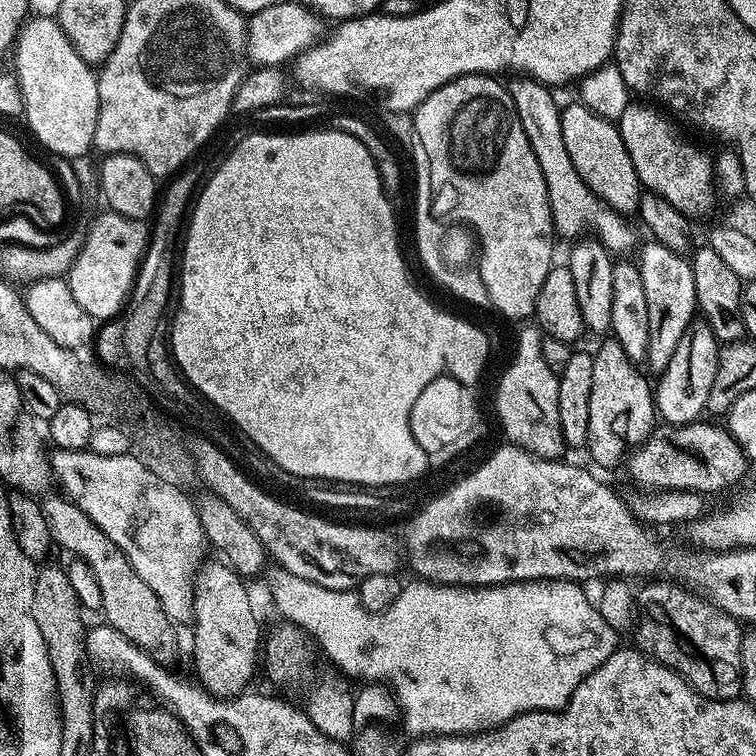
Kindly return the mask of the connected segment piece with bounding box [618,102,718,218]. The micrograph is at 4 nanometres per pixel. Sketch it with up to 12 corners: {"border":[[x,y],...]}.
{"border":[[663,111],[618,121],[641,185],[683,216],[708,216],[714,160]]}

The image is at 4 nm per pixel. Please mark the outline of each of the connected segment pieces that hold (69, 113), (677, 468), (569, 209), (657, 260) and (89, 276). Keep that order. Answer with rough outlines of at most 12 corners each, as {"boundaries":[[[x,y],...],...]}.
{"boundaries":[[[59,20],[14,45],[23,119],[56,158],[84,156],[98,122],[93,65]],[[657,427],[627,461],[647,488],[701,494],[750,467],[727,427]],[[549,85],[506,87],[546,178],[552,227],[593,228],[609,253],[636,236],[578,178]],[[655,240],[636,263],[645,363],[669,365],[697,307],[691,263]],[[111,210],[66,273],[97,322],[120,315],[148,250],[145,221]]]}

